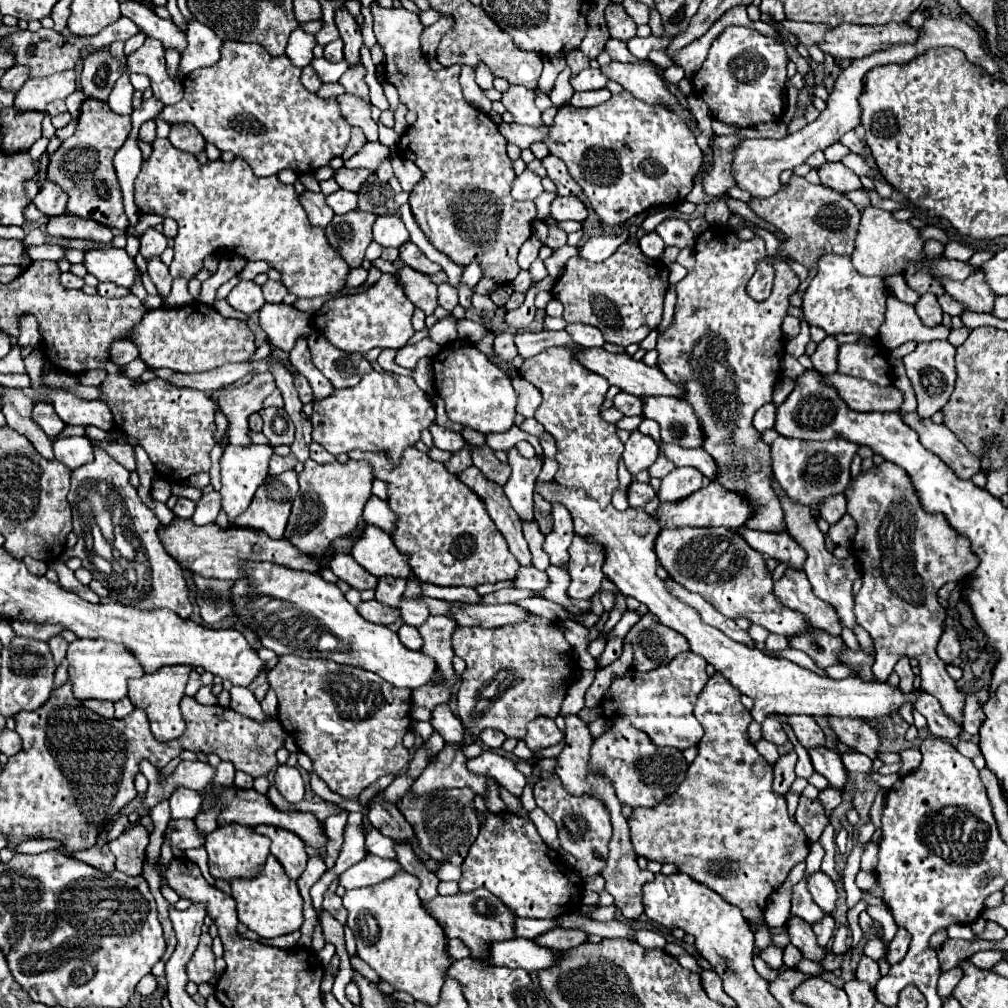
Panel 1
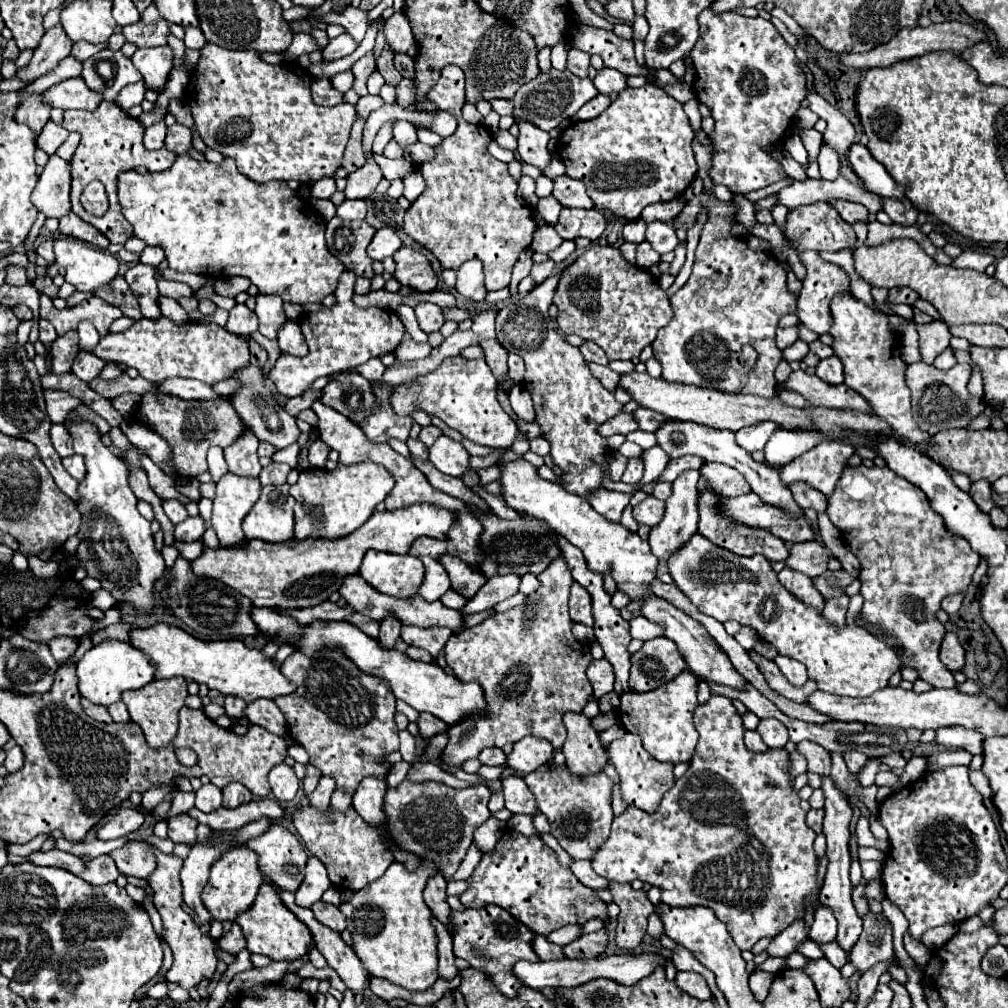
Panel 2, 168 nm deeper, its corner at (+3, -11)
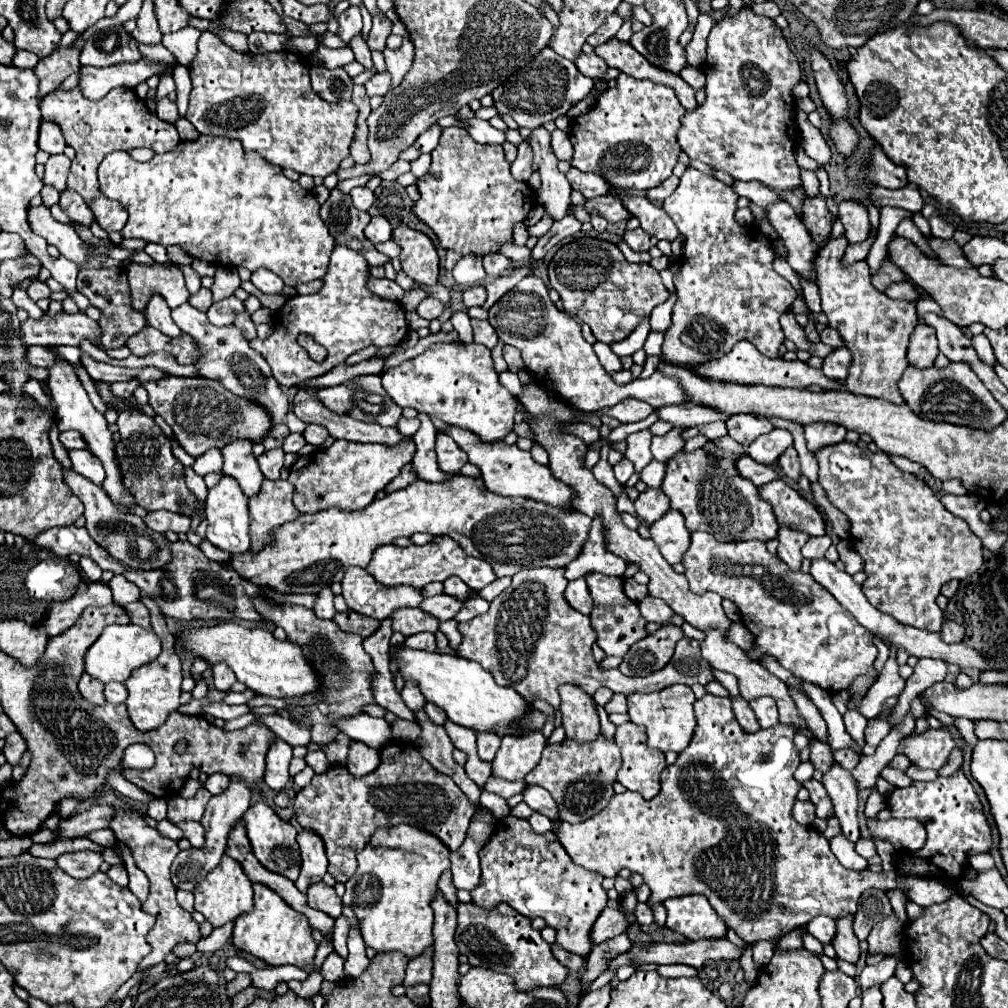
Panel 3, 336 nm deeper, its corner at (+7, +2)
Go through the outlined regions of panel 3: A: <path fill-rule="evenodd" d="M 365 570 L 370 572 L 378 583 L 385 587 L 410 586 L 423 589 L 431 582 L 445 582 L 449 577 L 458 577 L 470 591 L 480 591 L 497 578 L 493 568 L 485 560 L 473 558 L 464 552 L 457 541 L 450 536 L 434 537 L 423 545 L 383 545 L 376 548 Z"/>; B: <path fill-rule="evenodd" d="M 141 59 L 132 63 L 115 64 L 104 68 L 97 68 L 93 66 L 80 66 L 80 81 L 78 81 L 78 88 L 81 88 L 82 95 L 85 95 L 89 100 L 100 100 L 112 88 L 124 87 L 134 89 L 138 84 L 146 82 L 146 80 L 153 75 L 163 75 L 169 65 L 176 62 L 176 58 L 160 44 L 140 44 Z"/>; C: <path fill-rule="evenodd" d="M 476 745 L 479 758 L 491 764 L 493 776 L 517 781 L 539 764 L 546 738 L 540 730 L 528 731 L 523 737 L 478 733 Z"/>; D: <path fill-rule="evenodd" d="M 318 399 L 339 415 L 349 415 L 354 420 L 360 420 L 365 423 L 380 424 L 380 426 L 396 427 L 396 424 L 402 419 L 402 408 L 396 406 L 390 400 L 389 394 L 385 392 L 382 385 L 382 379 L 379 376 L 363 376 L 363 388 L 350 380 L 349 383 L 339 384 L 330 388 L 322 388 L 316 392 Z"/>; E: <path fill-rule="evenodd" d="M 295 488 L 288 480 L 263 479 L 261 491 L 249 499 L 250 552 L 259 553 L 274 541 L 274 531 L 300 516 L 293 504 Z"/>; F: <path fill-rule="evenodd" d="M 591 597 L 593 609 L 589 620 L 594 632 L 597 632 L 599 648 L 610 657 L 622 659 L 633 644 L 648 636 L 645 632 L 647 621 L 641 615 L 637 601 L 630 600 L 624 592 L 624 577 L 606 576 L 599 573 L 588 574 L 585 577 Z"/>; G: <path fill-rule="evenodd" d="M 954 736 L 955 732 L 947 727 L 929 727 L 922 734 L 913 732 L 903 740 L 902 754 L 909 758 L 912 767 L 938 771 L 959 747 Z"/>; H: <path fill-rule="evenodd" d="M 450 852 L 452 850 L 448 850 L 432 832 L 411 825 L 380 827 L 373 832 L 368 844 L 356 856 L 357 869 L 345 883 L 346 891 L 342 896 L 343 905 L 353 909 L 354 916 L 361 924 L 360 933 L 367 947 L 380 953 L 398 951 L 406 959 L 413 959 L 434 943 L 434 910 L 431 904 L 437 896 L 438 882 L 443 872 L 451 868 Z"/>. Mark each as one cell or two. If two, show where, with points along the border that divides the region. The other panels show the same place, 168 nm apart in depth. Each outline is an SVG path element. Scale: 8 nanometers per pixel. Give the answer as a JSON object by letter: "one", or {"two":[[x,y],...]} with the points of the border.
{"A":"one","B":{"two":[[142,57],[156,60],[169,64]]},"C":{"two":[[502,737],[500,745],[490,763]]},"D":"one","E":"one","F":"one","G":"one","H":"one"}

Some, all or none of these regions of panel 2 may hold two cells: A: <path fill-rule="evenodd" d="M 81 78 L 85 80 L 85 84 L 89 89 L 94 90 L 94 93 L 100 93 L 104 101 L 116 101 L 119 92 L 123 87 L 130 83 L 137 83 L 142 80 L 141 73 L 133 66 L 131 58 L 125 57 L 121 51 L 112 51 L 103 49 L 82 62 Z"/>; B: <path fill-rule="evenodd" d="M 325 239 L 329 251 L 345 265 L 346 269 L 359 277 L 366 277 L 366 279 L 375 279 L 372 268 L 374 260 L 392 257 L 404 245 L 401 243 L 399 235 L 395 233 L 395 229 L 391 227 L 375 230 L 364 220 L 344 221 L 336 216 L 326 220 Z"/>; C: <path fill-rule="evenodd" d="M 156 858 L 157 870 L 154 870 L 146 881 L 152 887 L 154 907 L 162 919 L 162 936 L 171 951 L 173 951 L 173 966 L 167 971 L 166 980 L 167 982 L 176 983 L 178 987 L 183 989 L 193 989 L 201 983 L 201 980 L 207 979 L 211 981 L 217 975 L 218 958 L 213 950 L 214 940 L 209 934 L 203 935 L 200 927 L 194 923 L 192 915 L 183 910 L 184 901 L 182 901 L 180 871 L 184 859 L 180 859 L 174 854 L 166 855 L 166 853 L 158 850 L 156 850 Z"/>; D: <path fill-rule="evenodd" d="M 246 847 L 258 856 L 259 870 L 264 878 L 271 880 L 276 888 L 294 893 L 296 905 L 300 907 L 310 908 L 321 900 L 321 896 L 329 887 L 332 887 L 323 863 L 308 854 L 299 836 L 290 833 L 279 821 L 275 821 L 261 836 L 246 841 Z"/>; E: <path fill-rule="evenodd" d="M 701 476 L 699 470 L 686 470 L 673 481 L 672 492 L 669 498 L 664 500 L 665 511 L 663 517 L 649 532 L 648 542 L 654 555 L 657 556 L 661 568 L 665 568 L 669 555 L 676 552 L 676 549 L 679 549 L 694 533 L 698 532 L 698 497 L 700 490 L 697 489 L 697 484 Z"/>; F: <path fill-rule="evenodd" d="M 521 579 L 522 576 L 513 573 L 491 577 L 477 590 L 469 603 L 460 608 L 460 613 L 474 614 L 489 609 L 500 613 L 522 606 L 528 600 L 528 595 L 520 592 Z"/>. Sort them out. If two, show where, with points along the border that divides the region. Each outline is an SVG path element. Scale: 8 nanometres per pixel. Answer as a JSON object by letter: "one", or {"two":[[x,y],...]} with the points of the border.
{"A":"one","B":{"two":[[376,230],[366,247],[366,252],[373,260]]},"C":"one","D":{"two":[[310,855],[305,863],[302,880],[294,894]]},"E":"one","F":{"two":[[520,592],[512,594],[491,608]]}}

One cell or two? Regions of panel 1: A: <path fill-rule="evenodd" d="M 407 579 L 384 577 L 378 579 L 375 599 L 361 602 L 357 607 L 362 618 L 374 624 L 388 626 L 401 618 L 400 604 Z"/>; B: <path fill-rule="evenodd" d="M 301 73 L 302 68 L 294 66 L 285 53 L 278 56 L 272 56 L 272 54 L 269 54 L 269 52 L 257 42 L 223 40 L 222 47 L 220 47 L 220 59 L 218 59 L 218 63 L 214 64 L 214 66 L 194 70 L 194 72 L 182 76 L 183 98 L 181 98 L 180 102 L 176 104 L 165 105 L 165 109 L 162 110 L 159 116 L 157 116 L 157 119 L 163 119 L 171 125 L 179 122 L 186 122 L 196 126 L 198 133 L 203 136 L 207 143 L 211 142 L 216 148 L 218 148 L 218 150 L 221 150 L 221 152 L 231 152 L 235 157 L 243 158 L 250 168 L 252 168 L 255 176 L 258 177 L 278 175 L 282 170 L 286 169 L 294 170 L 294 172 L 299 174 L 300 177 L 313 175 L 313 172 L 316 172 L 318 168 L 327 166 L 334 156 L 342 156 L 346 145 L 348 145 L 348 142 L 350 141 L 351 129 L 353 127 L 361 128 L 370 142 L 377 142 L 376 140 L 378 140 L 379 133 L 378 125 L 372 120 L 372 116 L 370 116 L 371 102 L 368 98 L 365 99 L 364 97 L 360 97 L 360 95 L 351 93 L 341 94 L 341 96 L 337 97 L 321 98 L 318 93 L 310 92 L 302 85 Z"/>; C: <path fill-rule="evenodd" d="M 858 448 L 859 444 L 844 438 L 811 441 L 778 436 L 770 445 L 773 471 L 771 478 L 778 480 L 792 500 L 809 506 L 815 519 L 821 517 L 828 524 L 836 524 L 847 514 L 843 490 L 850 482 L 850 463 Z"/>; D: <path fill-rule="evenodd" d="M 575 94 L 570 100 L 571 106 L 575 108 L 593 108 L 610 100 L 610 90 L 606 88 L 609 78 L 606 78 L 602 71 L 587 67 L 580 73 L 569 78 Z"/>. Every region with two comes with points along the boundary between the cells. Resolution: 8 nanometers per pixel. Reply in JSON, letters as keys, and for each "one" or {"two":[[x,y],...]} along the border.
{"A":{"two":[[375,598],[389,608],[398,609]]},"B":{"two":[[337,97],[341,114],[353,126]]},"C":{"two":[[842,493],[834,493],[825,497],[816,507],[819,516]]},"D":{"two":[[605,87],[590,90],[575,93]]}}

